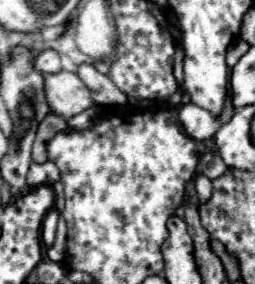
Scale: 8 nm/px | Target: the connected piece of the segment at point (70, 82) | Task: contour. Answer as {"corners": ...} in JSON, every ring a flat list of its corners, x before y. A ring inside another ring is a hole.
{"corners":[[65,71,45,75,45,97,53,113,61,115,63,119,71,119,73,115,95,105,85,83,75,73]]}

